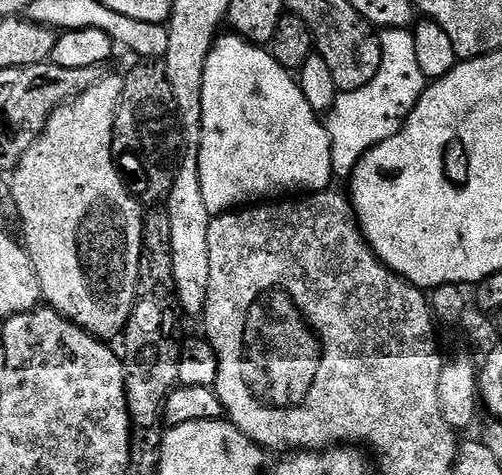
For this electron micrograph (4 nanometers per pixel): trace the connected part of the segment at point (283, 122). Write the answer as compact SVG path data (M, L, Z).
M241 35L219 36L211 47L203 73L203 99L206 100L206 145L201 145L202 170L199 171L200 191L203 193L203 205L212 215L233 210L235 207L250 207L255 203L266 203L271 199L282 199L287 195L298 195L303 191L322 191L327 188L330 176L335 176L335 154L332 152L332 133L329 128L310 129L314 123L309 108L303 100L302 88L295 81L291 70L286 69L274 58L273 52L259 47Z

